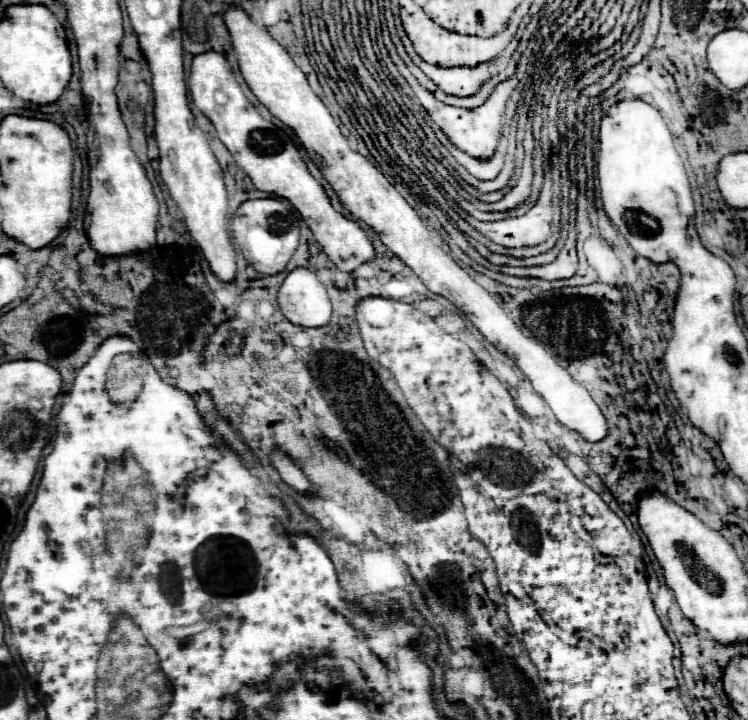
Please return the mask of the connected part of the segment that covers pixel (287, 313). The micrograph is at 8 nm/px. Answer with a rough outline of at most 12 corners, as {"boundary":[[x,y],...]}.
{"boundary":[[298,267],[278,305],[300,327],[330,321],[330,299],[314,271]]}

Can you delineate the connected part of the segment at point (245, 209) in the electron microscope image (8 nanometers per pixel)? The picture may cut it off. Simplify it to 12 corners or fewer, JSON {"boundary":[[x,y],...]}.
{"boundary":[[280,199],[244,201],[234,243],[264,275],[284,271],[298,221]]}

